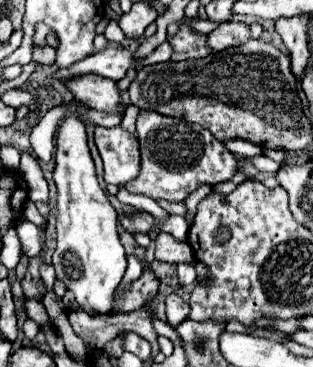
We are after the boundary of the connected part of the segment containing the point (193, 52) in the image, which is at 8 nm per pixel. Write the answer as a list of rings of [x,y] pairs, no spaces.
[[[180,26],[178,34],[168,42],[174,48],[172,60],[188,60],[188,58],[204,58],[210,54],[210,48],[204,44],[206,36],[190,30],[188,26]]]

